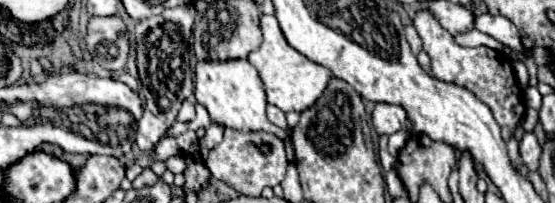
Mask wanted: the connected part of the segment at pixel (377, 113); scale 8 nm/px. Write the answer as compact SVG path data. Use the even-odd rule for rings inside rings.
M378 103L372 111L372 123L378 131L378 135L392 135L406 127L408 115L400 105L386 105Z

